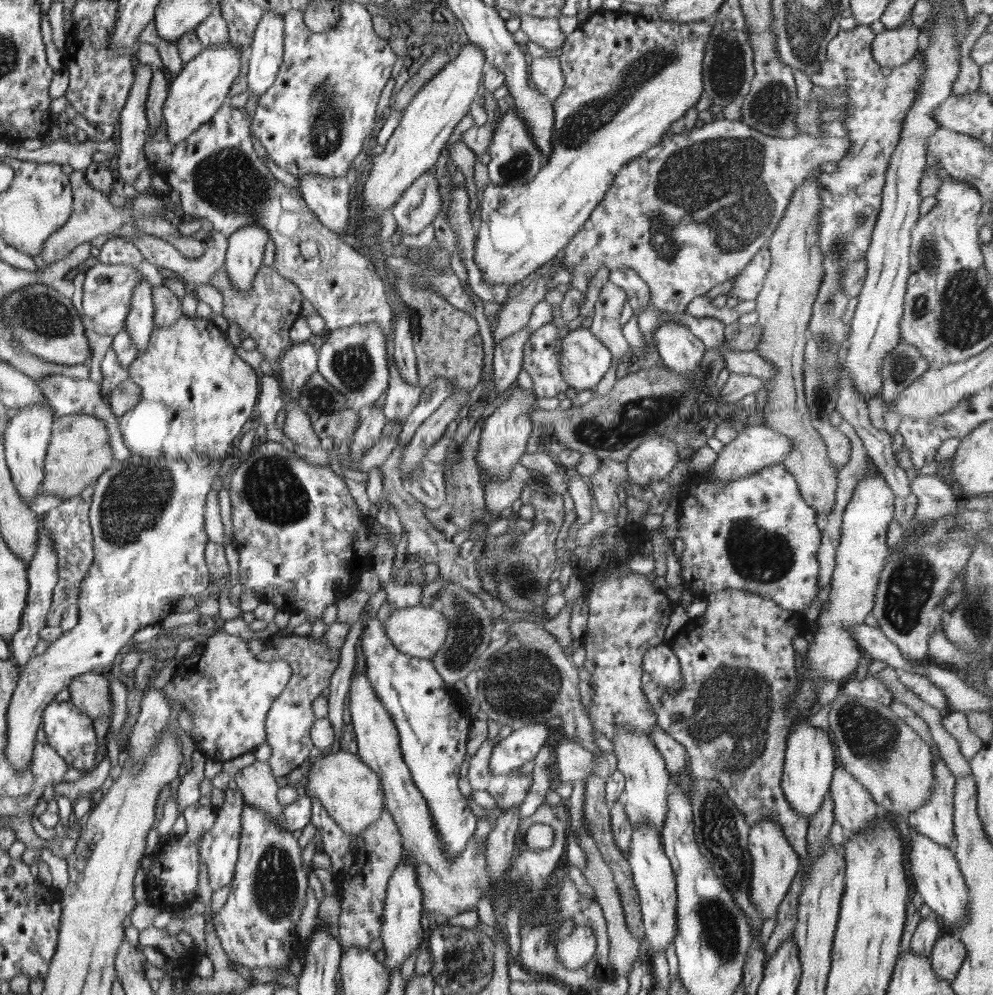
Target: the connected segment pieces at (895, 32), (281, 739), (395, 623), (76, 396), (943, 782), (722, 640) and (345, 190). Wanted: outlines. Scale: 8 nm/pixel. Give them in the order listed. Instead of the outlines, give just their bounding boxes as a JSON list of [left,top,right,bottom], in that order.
[[871,24,920,67],[257,621,351,780],[384,604,449,660],[35,375,132,462],[908,747,956,849],[644,588,809,861],[301,174,352,233]]

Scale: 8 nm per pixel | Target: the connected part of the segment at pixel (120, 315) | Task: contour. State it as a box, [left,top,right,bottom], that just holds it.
[82,263,146,337]

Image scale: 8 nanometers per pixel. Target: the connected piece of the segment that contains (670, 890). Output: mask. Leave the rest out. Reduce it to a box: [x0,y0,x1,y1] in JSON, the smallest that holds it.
[627,825,676,954]

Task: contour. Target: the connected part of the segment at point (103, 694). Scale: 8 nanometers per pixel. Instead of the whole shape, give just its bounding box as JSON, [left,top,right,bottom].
[68,671,112,720]

